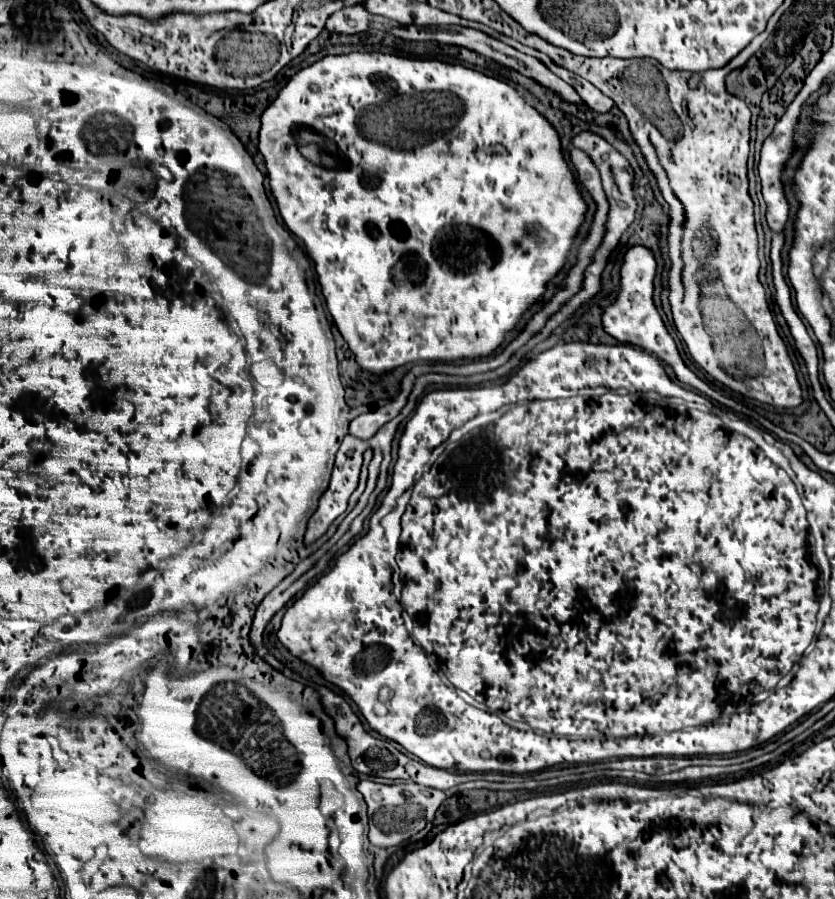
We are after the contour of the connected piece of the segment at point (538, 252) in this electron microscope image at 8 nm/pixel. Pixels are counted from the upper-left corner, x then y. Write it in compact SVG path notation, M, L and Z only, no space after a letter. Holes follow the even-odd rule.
M386 52L324 56L312 66L298 70L288 80L288 84L278 92L276 100L266 106L260 122L258 150L266 160L270 190L276 198L280 216L288 230L302 240L307 255L314 260L318 282L338 332L346 340L360 368L372 374L386 374L398 366L416 362L454 362L464 358L476 360L496 352L506 334L518 326L522 314L526 314L546 294L548 282L568 266L566 256L586 220L588 204L570 162L562 154L560 134L552 122L530 106L510 84L464 64ZM296 138L316 140L314 150L318 156L322 156L322 166L314 164L298 150Z

